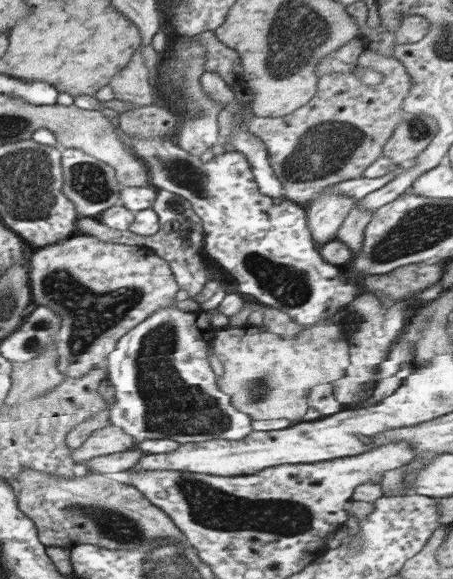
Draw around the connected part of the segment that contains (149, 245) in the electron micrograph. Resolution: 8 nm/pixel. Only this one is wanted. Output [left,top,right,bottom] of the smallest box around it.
[77,191,211,299]

